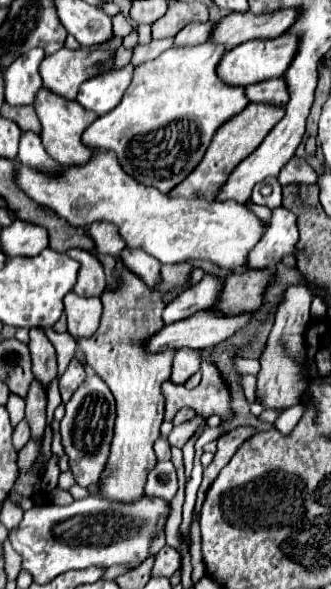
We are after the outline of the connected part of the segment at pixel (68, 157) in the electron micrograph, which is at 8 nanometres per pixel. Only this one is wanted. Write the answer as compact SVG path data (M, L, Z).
M39 88L39 92L35 94L35 112L37 118L41 122L41 142L47 150L47 154L57 160L59 164L85 164L91 156L91 148L81 144L81 134L83 130L97 118L95 112L89 112L85 108L81 108L81 104L77 104L75 100L65 100L63 96L57 96L55 92L51 92L49 88Z

